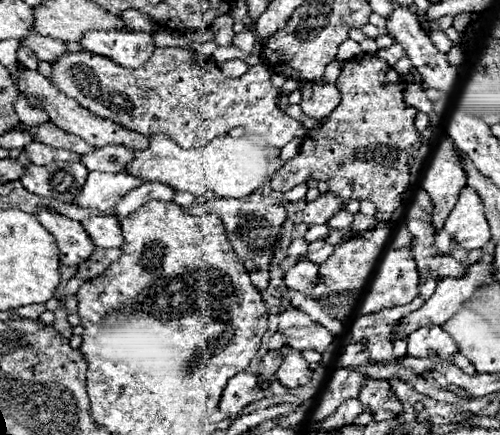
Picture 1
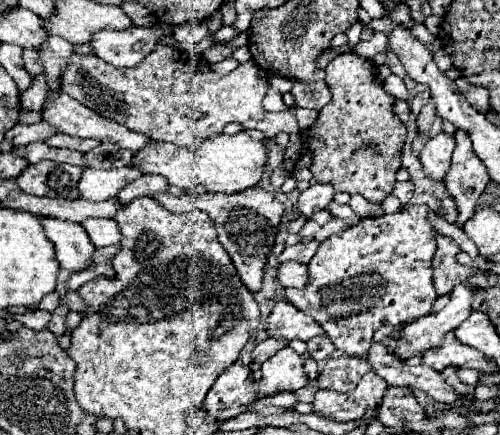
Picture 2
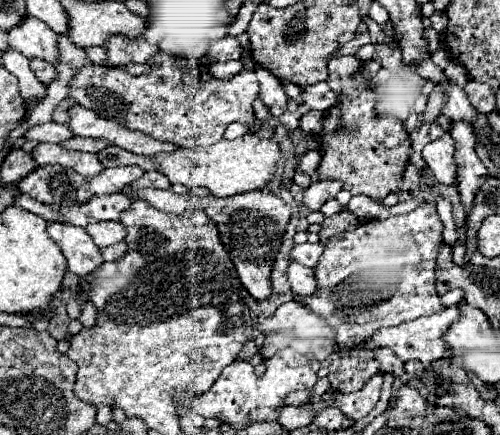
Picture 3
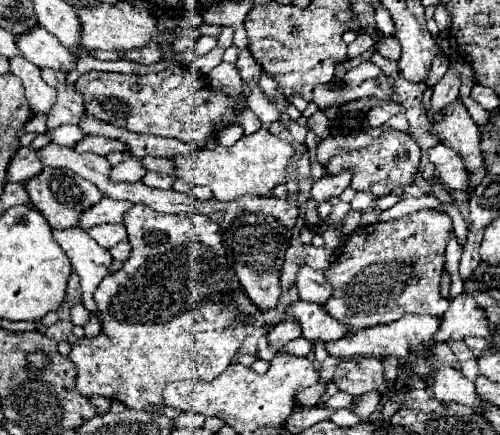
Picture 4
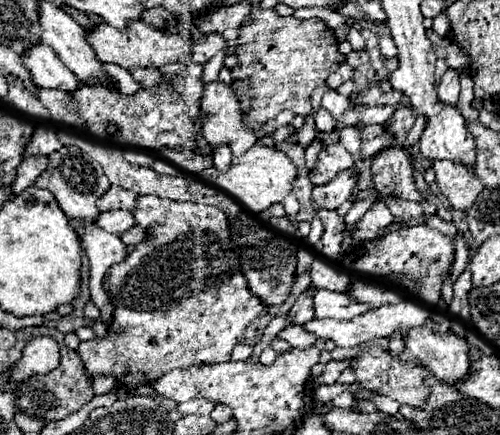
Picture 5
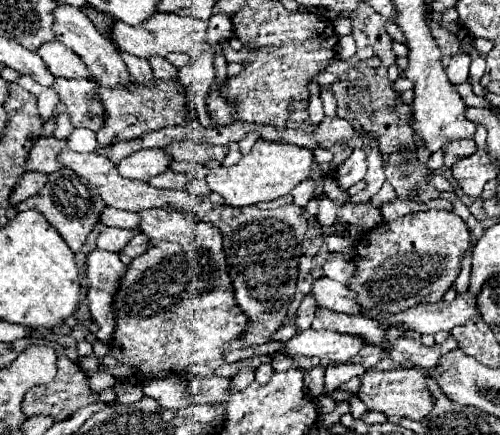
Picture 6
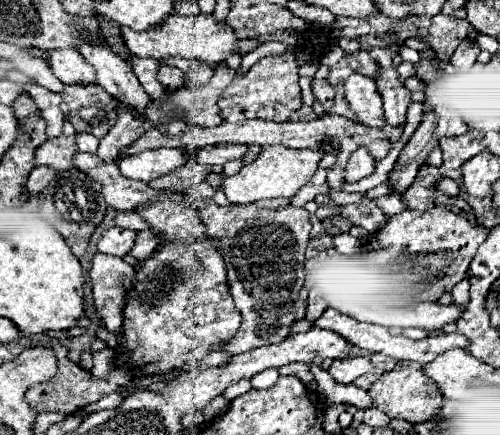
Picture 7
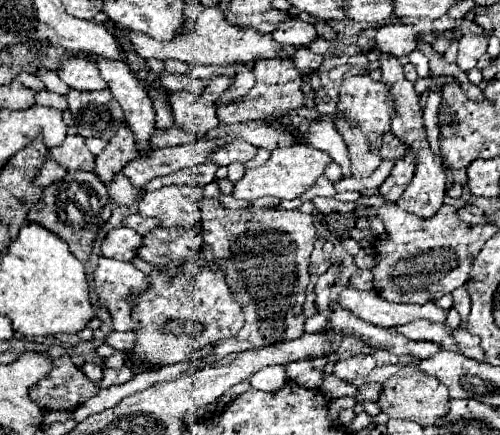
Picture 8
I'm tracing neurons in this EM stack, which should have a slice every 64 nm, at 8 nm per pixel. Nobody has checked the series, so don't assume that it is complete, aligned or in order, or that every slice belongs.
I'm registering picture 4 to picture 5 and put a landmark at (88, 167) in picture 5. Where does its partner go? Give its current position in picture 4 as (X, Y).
(79, 187)

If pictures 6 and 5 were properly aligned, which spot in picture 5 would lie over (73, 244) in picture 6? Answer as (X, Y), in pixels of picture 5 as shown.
(81, 227)

